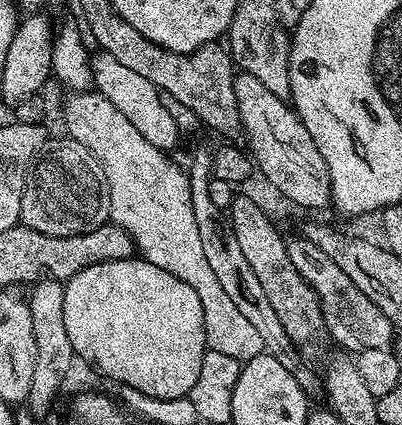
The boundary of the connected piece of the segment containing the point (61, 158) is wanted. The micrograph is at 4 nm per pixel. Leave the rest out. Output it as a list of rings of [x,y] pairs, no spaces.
[[[62,138],[58,144],[52,144],[50,143],[29,166],[25,177],[20,223],[48,236],[74,236],[103,226],[109,220],[109,187],[101,169],[101,161],[93,157],[87,146],[79,146],[79,142],[74,140]]]

